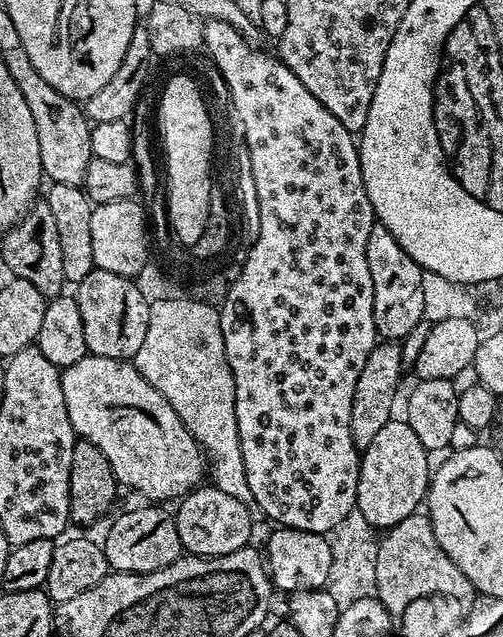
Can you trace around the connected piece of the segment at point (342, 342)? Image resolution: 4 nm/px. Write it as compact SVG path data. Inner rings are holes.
M210 18L205 22L205 27L203 28L203 50L204 53L209 53L210 60L217 65L217 70L221 73L221 78L225 81L226 88L229 89L229 98L233 101L234 108L237 109L237 118L241 121L242 132L245 133L243 150L250 156L252 179L255 180L255 191L259 204L258 238L248 247L247 252L249 252L249 255L246 256L245 262L242 261L240 263L241 271L239 272L239 280L233 282L231 292L227 292L224 302L220 303L219 306L221 312L221 331L223 332L223 348L227 356L227 364L231 368L231 376L235 380L235 424L239 428L239 448L243 448L243 468L247 476L247 485L251 488L251 496L255 496L255 501L259 503L259 508L265 513L265 517L270 523L273 521L277 522L273 524L281 528L326 535L331 528L335 527L335 525L339 524L341 520L348 516L348 513L351 512L357 504L361 454L351 436L351 400L355 400L355 383L359 381L359 372L363 372L363 364L367 364L367 356L371 356L371 352L377 347L379 341L379 335L375 328L375 284L371 280L371 268L367 268L367 236L371 236L371 228L375 224L375 215L371 200L367 196L367 188L363 184L361 156L354 135L347 128L343 128L343 124L339 124L339 120L335 120L335 116L331 116L331 112L327 112L327 108L323 108L323 104L319 104L319 100L315 100L315 96L311 96L311 92L307 92L307 88L303 88L299 76L295 76L295 72L291 72L291 68L287 68L280 57L273 55L272 58L271 55L264 54L263 51L257 49L261 48L247 41L231 24L215 18Z

